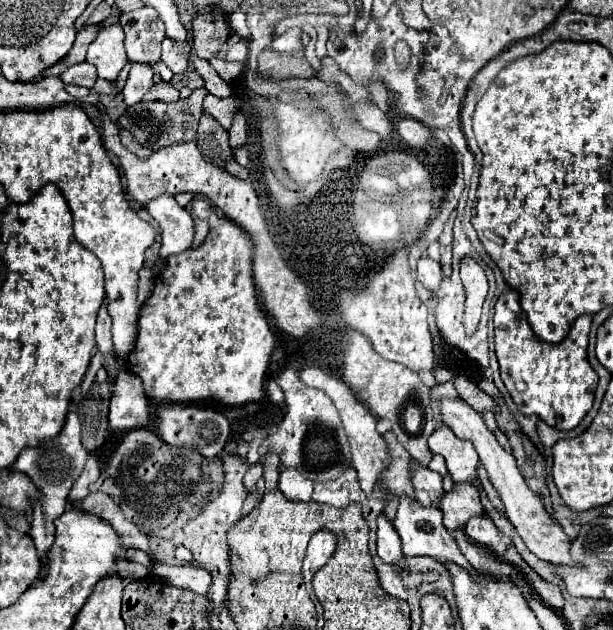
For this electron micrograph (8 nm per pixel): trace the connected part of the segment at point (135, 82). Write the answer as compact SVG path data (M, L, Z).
M133 62L131 70L129 70L127 84L125 84L123 92L121 92L123 98L125 98L125 104L127 106L137 104L151 86L153 86L153 68L149 64Z

